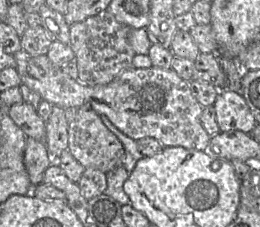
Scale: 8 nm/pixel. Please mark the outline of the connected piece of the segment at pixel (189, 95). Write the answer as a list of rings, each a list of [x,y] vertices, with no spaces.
[[[27,58],[21,63],[21,68],[16,68],[16,72],[19,76],[20,86],[27,87],[52,106],[62,108],[90,106],[133,140],[150,137],[158,140],[163,147],[184,147],[197,151],[204,151],[210,144],[211,137],[201,123],[203,106],[195,98],[189,82],[183,80],[173,69],[131,68],[119,73],[108,83],[98,86],[82,84],[78,80],[72,79],[66,70],[51,68],[44,62]]]

